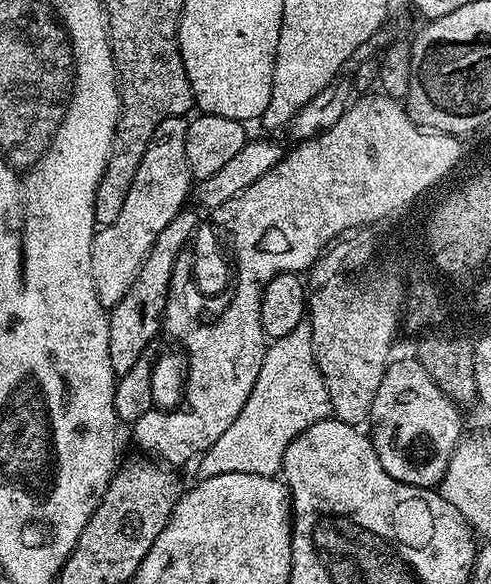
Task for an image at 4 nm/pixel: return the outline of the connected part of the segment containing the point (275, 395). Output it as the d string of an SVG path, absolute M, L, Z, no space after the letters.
M304 321L290 329L286 337L273 339L265 346L258 381L254 381L254 389L250 389L242 413L238 413L234 425L199 456L199 474L203 478L209 479L218 473L276 475L281 470L290 441L310 425L333 414L324 379L310 354L311 347L312 328Z

